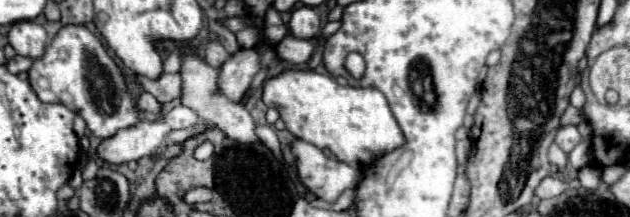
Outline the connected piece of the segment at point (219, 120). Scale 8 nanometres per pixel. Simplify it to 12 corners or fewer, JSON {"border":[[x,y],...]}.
{"border":[[181,58],[183,106],[241,144],[259,142],[241,102],[217,86],[219,68]]}

